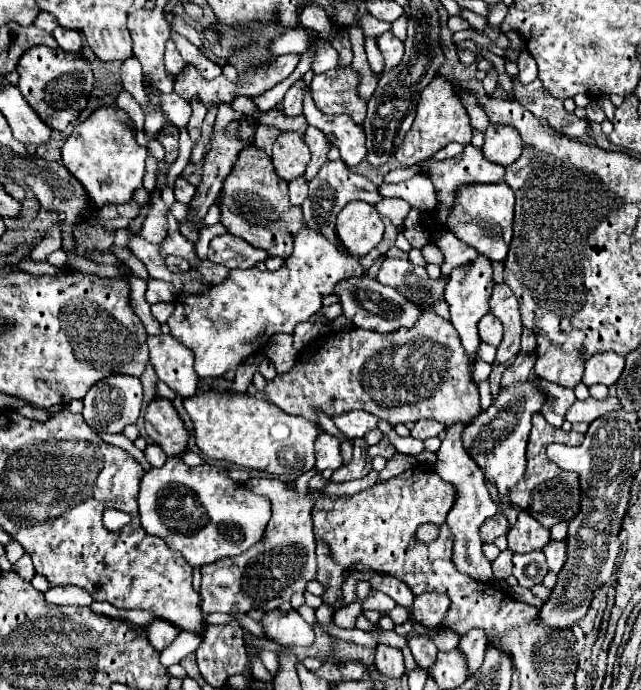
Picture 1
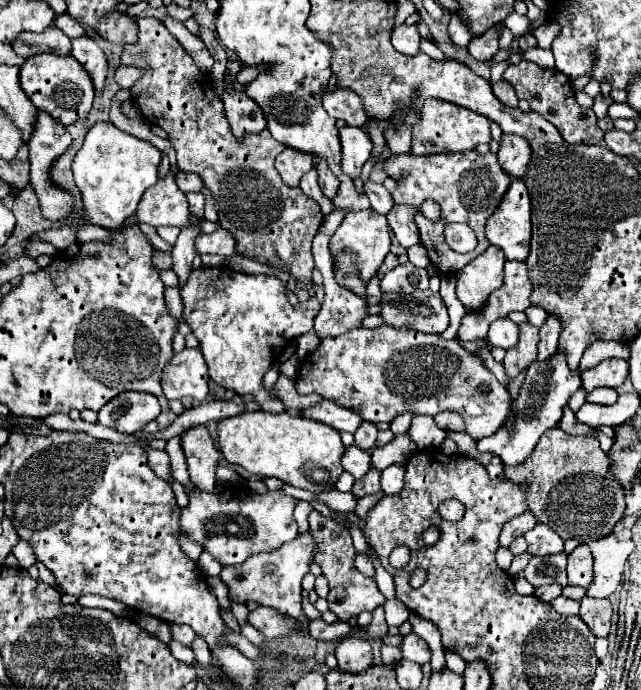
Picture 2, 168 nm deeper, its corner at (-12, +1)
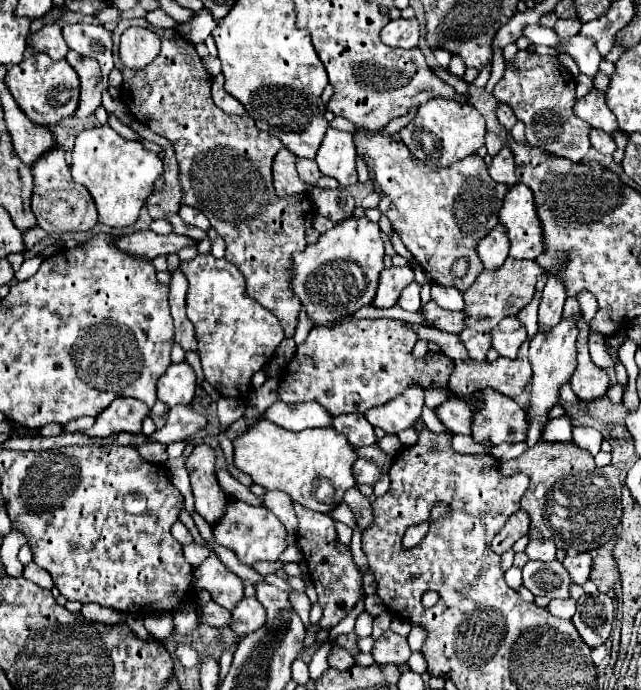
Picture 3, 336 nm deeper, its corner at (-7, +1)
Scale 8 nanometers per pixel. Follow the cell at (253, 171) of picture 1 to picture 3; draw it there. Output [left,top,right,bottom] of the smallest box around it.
[113,18,313,338]

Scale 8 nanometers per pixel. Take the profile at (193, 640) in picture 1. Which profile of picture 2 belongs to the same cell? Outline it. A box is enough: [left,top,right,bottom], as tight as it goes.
[170,624,196,646]

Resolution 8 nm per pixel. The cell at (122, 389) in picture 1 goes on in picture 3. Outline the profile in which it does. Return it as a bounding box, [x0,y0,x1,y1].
[87,398,149,438]

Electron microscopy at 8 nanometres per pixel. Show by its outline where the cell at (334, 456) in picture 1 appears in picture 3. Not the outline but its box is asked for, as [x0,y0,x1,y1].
[353,458,379,484]

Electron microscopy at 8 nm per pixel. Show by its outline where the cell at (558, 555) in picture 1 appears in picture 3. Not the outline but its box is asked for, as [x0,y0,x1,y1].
[563,552,591,584]

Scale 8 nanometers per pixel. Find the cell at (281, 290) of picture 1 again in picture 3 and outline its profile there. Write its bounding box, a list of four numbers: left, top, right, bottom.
[179,254,283,398]

